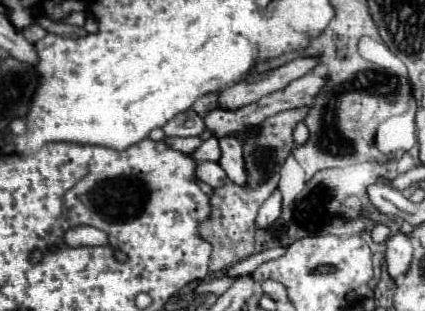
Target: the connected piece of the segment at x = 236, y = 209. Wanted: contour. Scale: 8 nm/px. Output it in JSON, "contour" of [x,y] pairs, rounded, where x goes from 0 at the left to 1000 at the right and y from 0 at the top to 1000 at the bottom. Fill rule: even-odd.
{"contour":[[[727,344],[680,350],[642,370],[638,383],[624,383],[609,408],[609,421],[591,441],[581,441],[576,460],[576,537],[581,537],[581,601],[562,601],[553,588],[529,588],[520,608],[506,608],[496,627],[496,698],[473,717],[468,749],[501,788],[492,871],[525,878],[534,859],[553,852],[558,839],[581,833],[600,814],[600,698],[609,666],[624,653],[624,640],[638,627],[638,614],[652,608],[656,588],[656,550],[671,524],[675,498],[685,492],[694,453],[689,453],[689,415],[704,389],[718,383],[727,363]]]}

